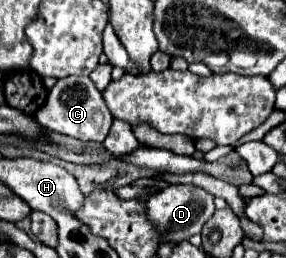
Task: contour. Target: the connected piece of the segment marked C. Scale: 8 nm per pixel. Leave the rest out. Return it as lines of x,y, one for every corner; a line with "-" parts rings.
88,76
58,80
54,88
48,92
48,98
44,100
44,106
40,108
40,112
34,114
34,118
48,130
78,138
82,142
104,142
114,120
102,94
96,90
94,82

